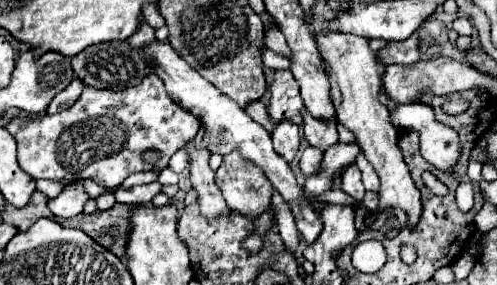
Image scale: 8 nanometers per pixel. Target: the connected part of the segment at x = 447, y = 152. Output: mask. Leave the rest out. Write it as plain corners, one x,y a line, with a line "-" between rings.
422,102
396,106
390,120
396,128
408,128
419,133
420,153
436,168
447,170
456,166
461,150
458,133
436,120
432,106

